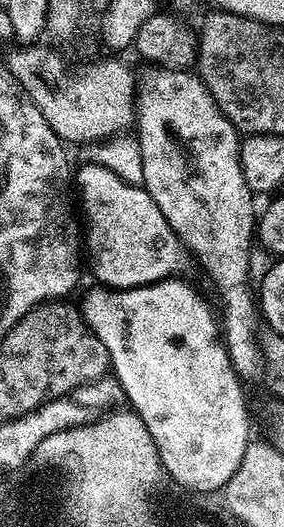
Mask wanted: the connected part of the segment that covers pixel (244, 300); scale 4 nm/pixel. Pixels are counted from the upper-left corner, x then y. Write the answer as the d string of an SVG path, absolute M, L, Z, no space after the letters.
M156 67L148 71L150 73L145 78L140 78L135 106L135 140L143 161L142 186L162 211L178 242L197 256L210 283L217 288L221 296L219 321L223 326L225 349L238 377L245 383L260 382L265 376L266 367L263 341L260 336L257 338L259 301L254 286L253 289L249 286L249 248L255 245L255 194L243 179L242 138L237 128L223 115L196 72Z

